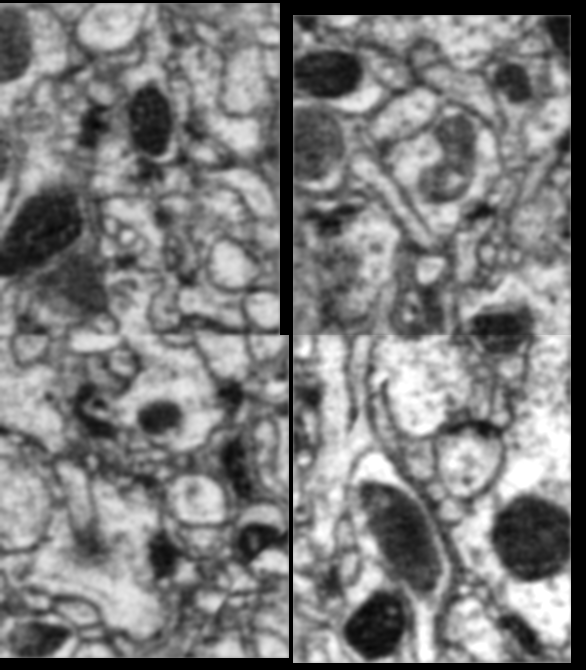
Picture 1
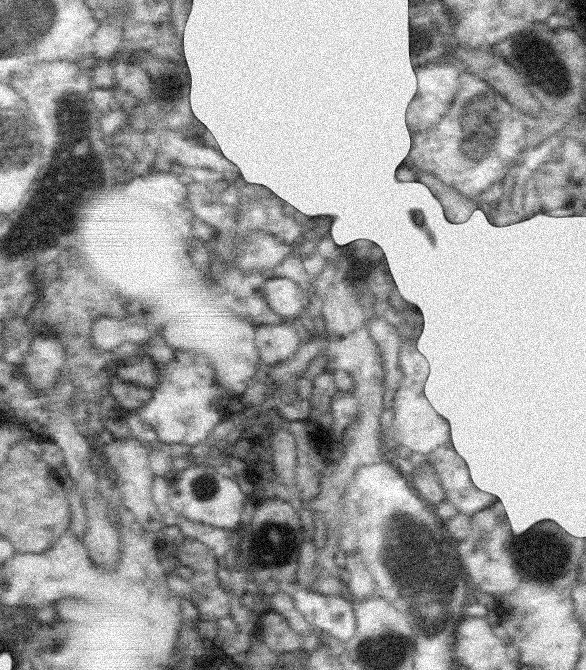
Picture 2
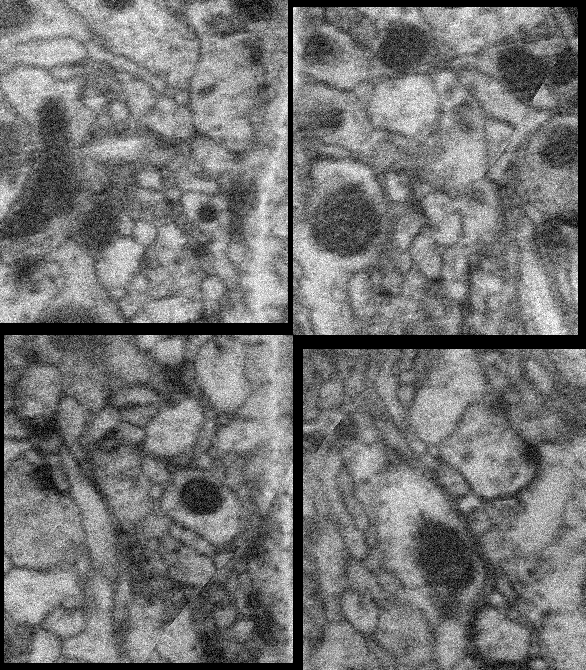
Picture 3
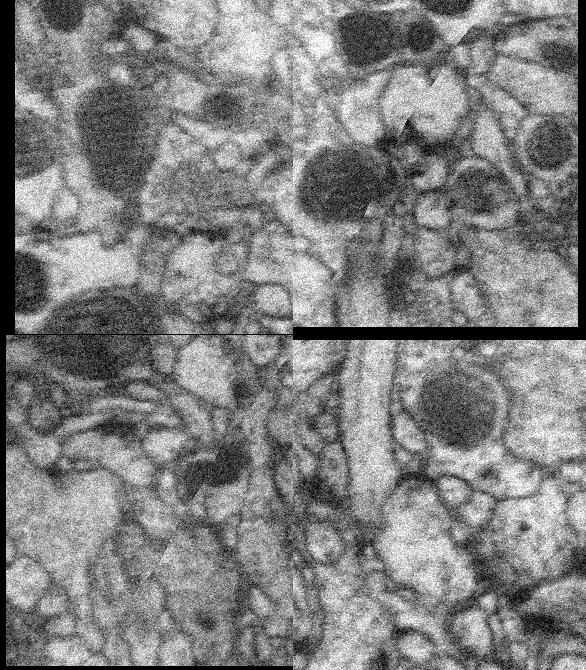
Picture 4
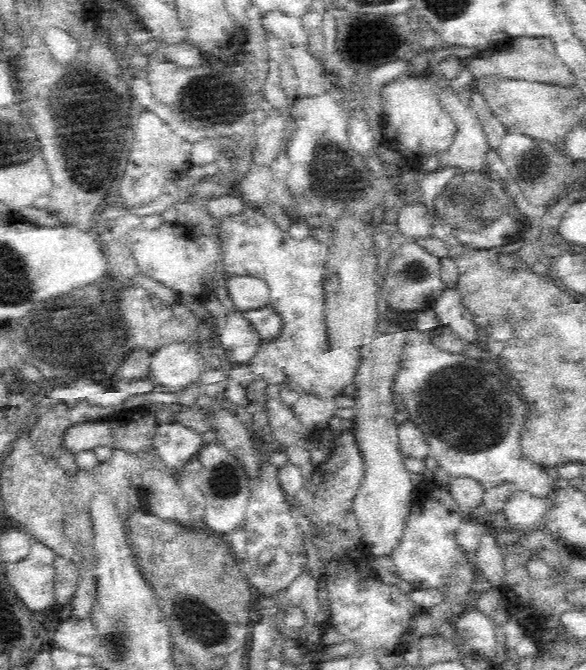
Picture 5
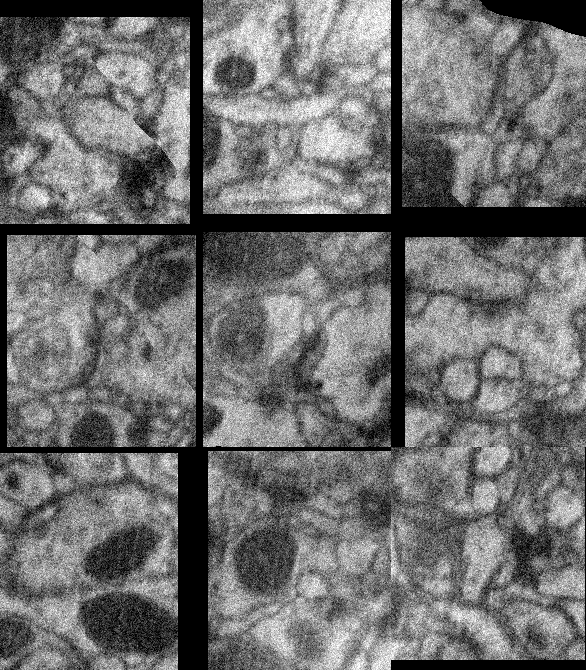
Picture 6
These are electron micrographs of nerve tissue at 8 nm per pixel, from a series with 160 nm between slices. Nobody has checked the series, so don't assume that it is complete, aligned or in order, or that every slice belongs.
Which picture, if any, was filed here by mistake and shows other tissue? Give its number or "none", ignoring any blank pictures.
none

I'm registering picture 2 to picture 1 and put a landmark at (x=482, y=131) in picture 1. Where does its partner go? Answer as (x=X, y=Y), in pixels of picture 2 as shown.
(x=506, y=106)

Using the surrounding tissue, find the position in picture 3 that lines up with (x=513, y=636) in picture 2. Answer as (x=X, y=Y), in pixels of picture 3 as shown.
(x=531, y=627)

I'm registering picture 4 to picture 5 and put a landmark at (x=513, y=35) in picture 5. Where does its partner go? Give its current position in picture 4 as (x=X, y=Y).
(x=527, y=15)

